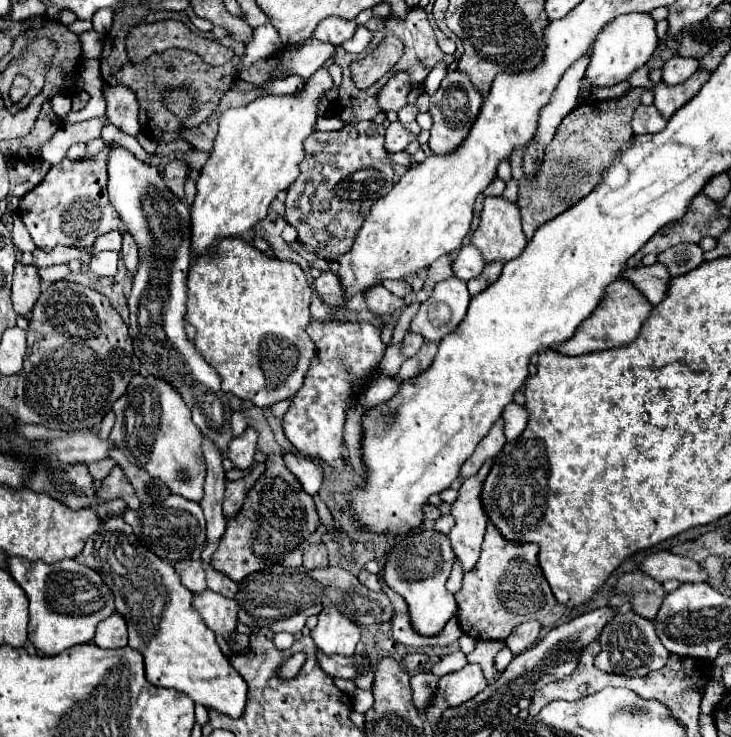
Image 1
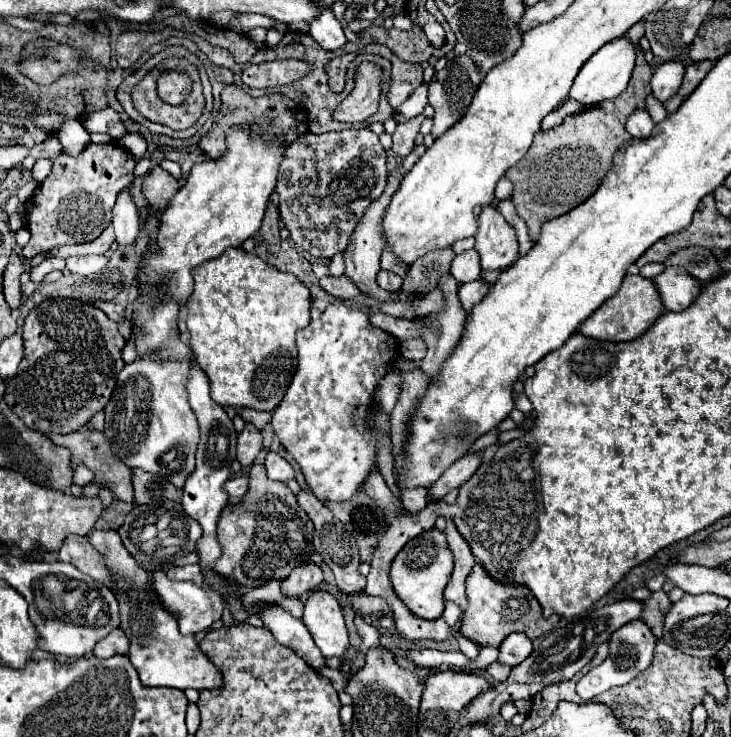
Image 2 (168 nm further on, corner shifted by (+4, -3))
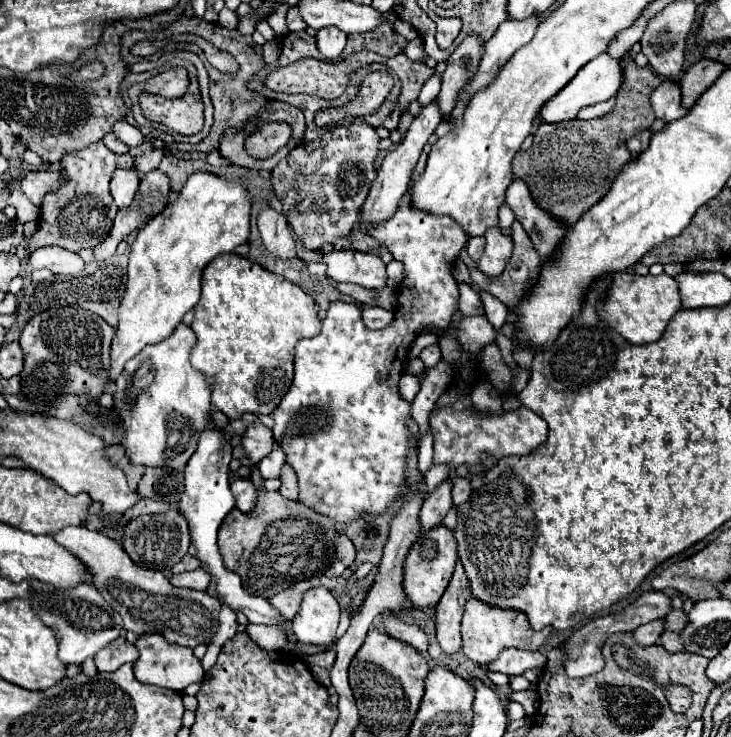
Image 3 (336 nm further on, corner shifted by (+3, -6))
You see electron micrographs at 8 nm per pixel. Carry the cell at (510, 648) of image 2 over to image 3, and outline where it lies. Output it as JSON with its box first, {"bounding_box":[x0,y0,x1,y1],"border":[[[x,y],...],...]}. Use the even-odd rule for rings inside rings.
{"bounding_box":[487,648,547,676],"border":[[[507,648],[501,652],[501,656],[487,666],[491,672],[503,672],[509,676],[523,674],[529,668],[543,668],[547,664],[547,658],[541,652],[527,652],[519,648]]]}

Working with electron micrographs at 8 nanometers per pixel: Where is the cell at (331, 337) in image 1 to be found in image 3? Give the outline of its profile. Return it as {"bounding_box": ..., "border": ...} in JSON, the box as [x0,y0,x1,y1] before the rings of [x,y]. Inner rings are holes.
{"bounding_box":[273,186,467,524],"border":[[[411,186],[409,192],[399,200],[393,218],[373,224],[369,234],[377,238],[397,262],[403,264],[405,278],[399,286],[393,324],[383,330],[369,330],[361,320],[359,306],[341,300],[331,302],[327,316],[321,322],[321,334],[297,342],[293,386],[273,410],[273,436],[299,478],[299,502],[317,510],[319,514],[335,518],[339,524],[353,522],[363,514],[383,514],[395,500],[403,496],[407,488],[405,460],[409,454],[411,436],[407,434],[407,418],[411,406],[401,398],[397,384],[405,370],[409,346],[417,334],[421,334],[423,328],[443,332],[457,310],[459,290],[453,278],[453,262],[459,258],[459,252],[467,242],[467,234],[451,216],[435,216],[415,210],[411,206]]]}

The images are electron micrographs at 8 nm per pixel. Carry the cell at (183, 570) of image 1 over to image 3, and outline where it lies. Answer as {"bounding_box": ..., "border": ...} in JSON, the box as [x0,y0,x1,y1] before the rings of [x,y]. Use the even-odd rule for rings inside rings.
{"bounding_box":[171,568,209,590],"border":[[[197,568],[193,572],[181,572],[181,574],[175,574],[171,576],[171,584],[173,586],[179,586],[179,588],[191,588],[191,590],[207,590],[209,586],[209,580],[207,574]]]}

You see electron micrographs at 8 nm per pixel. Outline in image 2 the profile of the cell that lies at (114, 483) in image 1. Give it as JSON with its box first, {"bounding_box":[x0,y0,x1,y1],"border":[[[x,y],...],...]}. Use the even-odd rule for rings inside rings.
{"bounding_box":[45,431,134,503],"border":[[[76,431],[70,435],[45,434],[56,445],[68,447],[72,453],[78,453],[82,463],[94,471],[96,483],[106,487],[116,499],[124,503],[134,503],[132,489],[132,469],[114,457],[108,441],[98,431]]]}

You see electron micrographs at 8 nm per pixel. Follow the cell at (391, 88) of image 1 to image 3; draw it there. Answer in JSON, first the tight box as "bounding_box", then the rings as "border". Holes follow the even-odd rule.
{"bounding_box":[385,54,435,110],"border":[[[397,54],[393,58],[387,58],[385,64],[391,70],[395,70],[395,74],[399,76],[399,80],[403,84],[403,90],[399,96],[399,106],[401,106],[401,110],[407,110],[407,106],[413,100],[417,100],[421,86],[435,74],[435,70],[423,62],[411,62],[405,54]]]}

